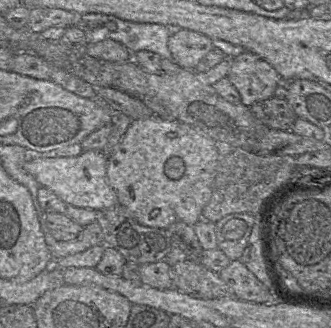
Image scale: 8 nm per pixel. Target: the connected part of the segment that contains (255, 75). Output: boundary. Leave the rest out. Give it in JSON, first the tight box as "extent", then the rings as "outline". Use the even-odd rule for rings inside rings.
{"extent":[227,51,281,107],"outline":[[[249,51],[231,58],[227,78],[239,92],[240,103],[247,107],[273,97],[281,79],[267,61]]]}

